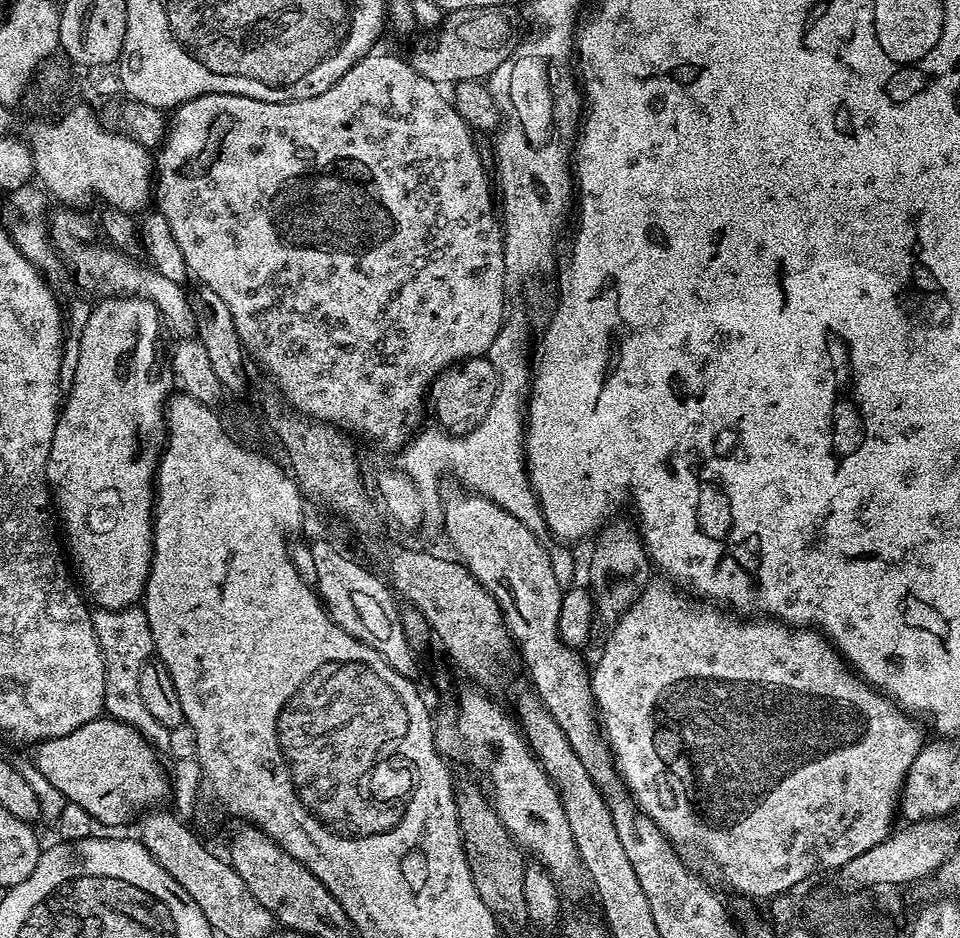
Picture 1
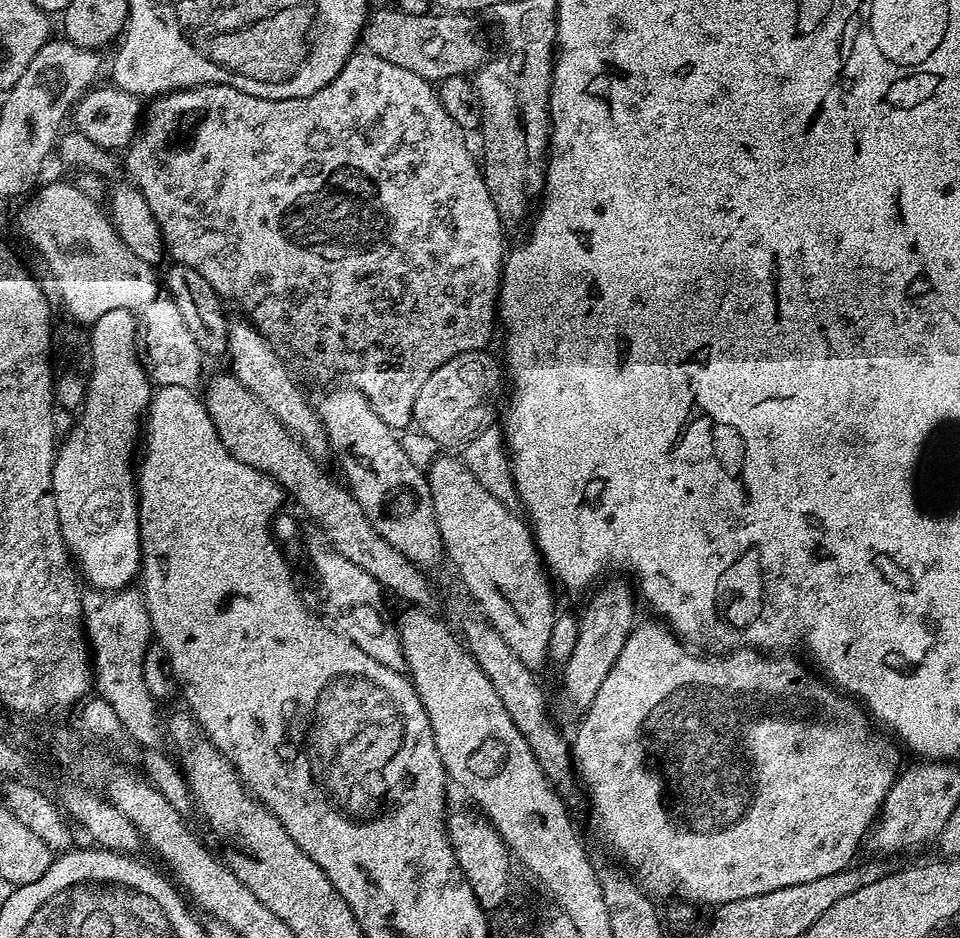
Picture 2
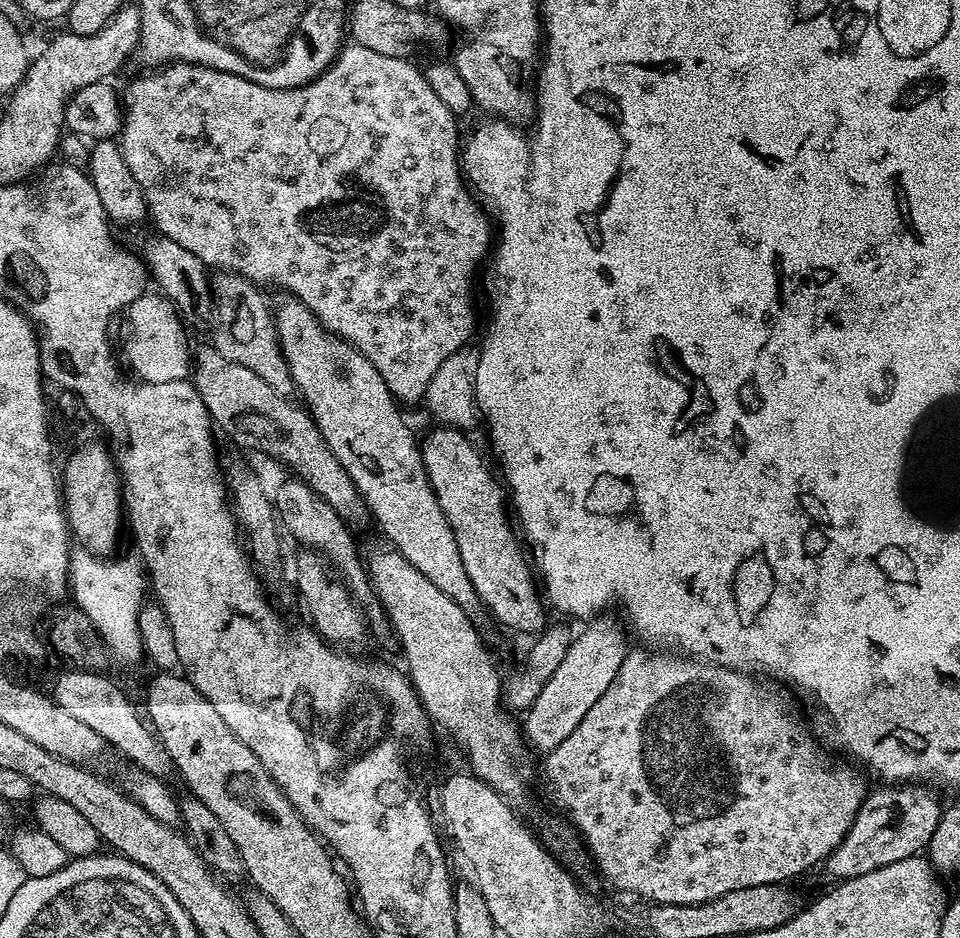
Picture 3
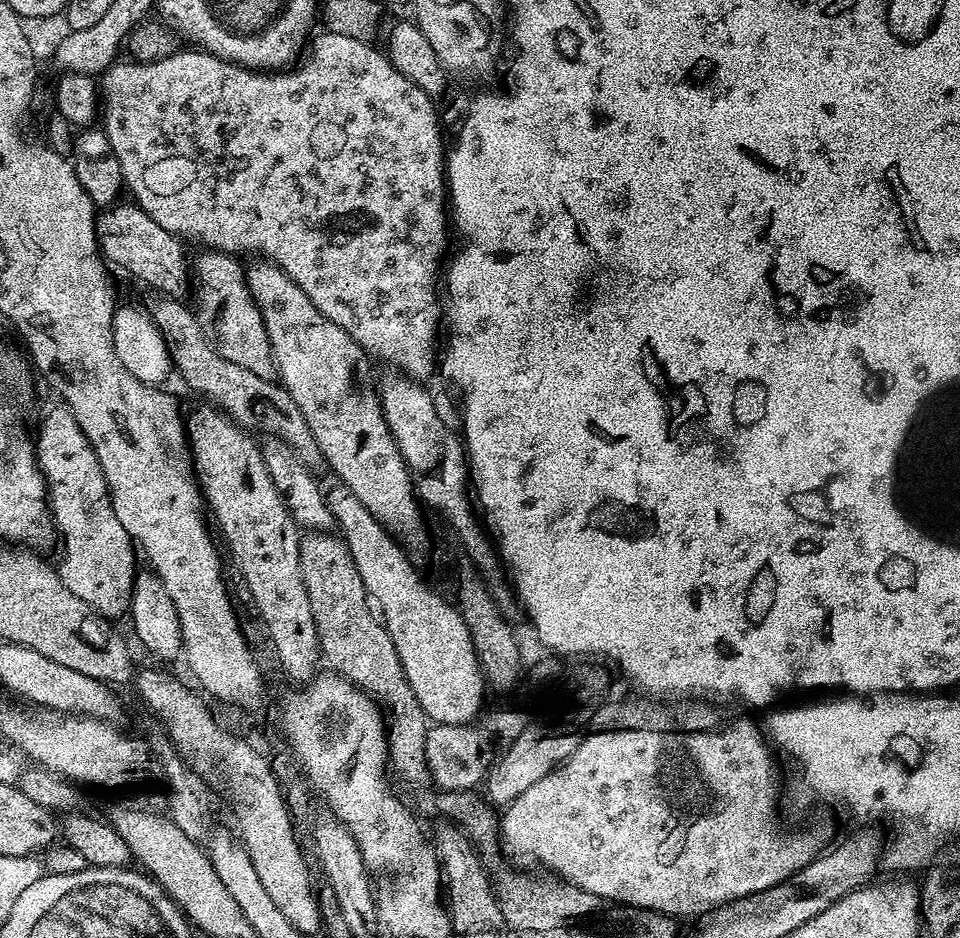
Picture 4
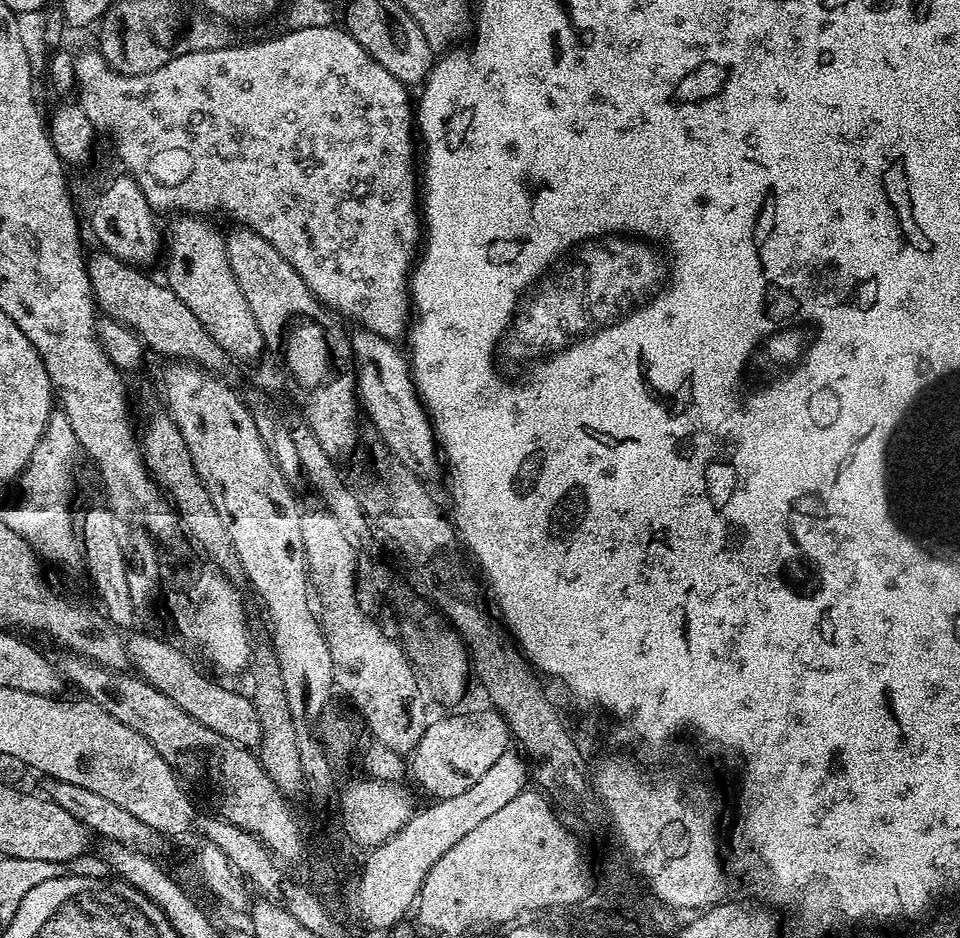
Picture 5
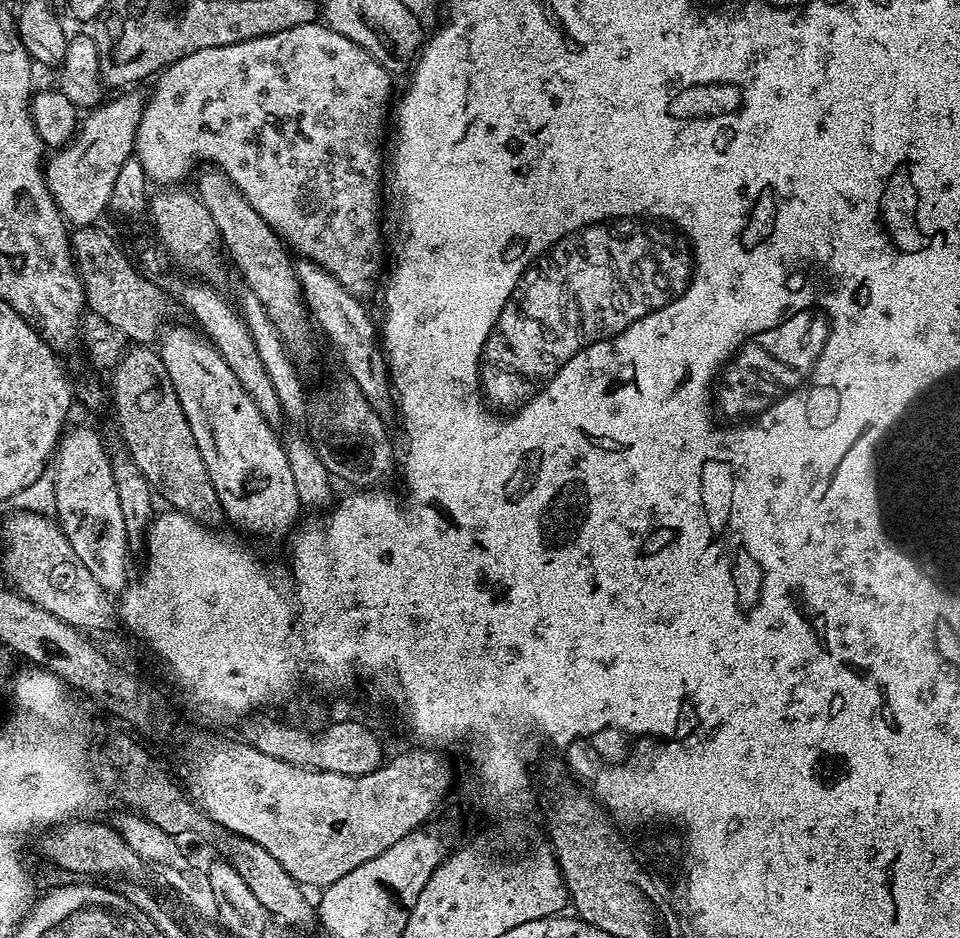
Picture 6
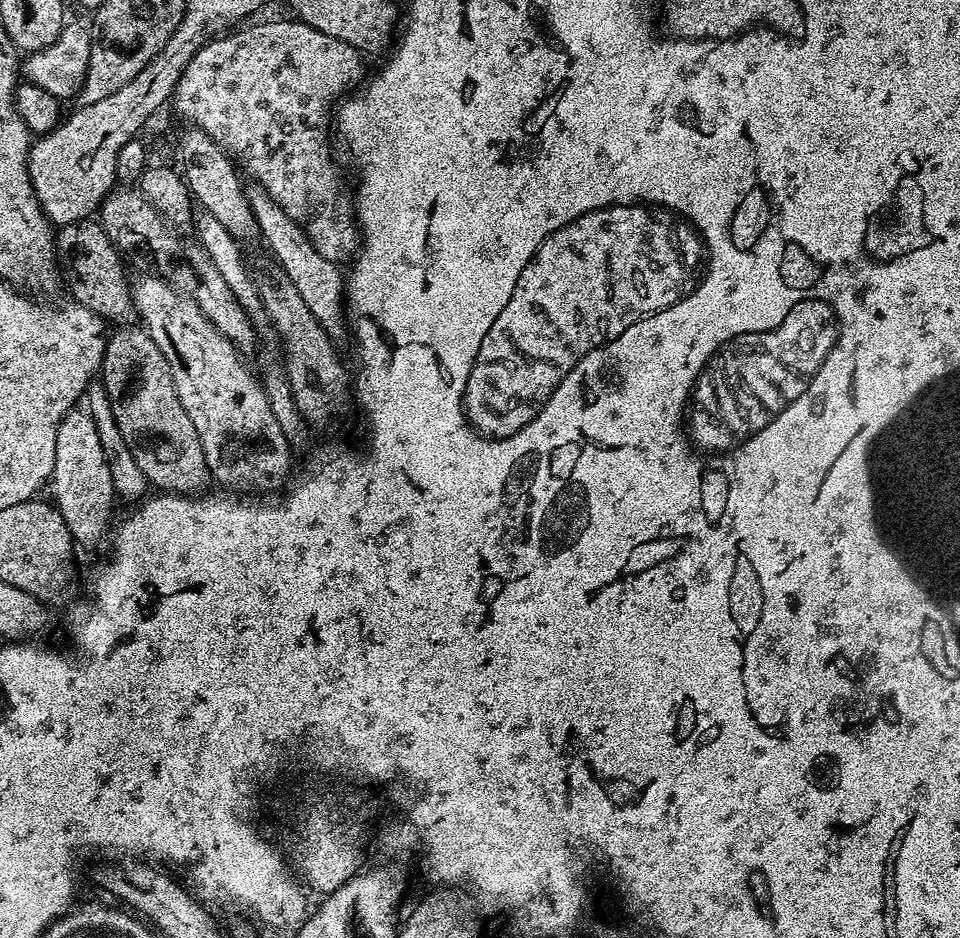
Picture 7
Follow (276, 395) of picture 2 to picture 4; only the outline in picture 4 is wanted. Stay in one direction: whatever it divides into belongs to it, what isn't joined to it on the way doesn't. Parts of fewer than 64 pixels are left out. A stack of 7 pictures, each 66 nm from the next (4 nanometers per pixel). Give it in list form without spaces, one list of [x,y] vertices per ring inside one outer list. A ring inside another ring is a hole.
[[[201,251],[201,256],[191,261],[190,272],[194,277],[196,304],[194,311],[200,329],[208,340],[229,362],[258,374],[258,378],[276,380],[278,373],[272,357],[272,347],[262,314],[248,289],[245,269],[235,255],[226,252]]]

